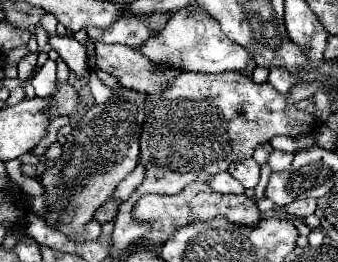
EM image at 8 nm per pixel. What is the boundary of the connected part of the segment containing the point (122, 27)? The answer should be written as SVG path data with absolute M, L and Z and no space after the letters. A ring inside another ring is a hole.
M137 17L131 19L121 19L113 23L109 29L85 29L87 35L93 41L103 41L103 43L121 43L129 45L133 49L139 49L147 39L149 39L149 29L145 29L145 23L139 21Z

